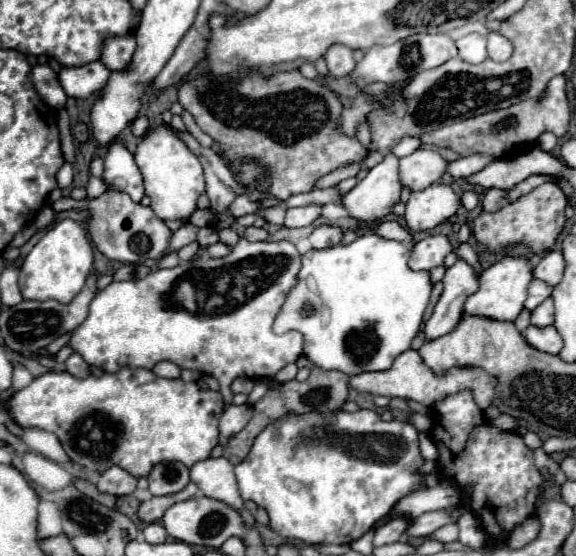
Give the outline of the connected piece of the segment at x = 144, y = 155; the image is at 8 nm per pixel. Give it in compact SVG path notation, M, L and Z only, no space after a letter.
M166 124L150 128L136 148L136 164L144 176L146 194L152 198L152 210L162 220L190 220L196 212L196 200L204 194L204 172L196 154Z

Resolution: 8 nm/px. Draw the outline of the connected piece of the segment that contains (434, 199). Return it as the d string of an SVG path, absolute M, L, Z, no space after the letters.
M432 184L426 190L412 192L406 202L404 220L410 232L426 232L446 222L458 210L458 196L450 186Z

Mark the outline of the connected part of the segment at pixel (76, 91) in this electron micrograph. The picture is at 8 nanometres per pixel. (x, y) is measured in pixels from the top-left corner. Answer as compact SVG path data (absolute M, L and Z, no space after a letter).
M88 62L84 66L62 66L58 80L64 92L72 98L88 98L98 92L110 76L110 70L102 62Z

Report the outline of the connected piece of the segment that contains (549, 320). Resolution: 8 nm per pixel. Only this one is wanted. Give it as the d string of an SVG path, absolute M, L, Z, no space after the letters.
M546 298L534 312L532 312L534 326L550 326L554 324L554 300Z

